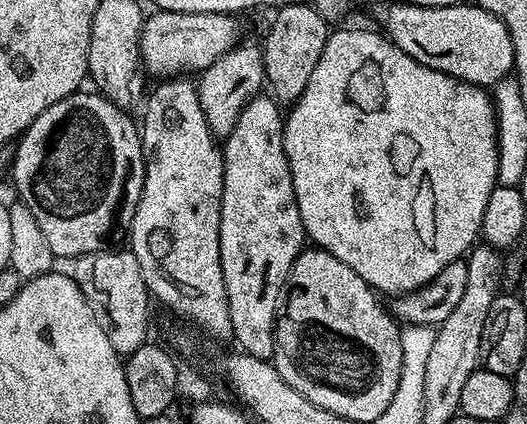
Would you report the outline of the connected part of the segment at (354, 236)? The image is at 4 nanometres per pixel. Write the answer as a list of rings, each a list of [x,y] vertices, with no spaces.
[[[337,27],[330,32],[323,47],[323,55],[319,55],[319,63],[315,63],[315,71],[311,71],[311,79],[308,80],[303,95],[293,102],[285,117],[283,147],[287,163],[291,167],[299,215],[303,219],[306,238],[316,248],[325,249],[335,255],[335,259],[347,263],[347,267],[351,267],[351,271],[355,271],[355,275],[363,278],[378,294],[413,293],[431,279],[435,279],[435,275],[439,275],[439,271],[443,271],[447,263],[462,260],[478,240],[483,211],[487,211],[487,199],[491,199],[491,191],[498,184],[497,109],[493,105],[492,96],[482,86],[460,81],[443,71],[435,71],[411,59],[407,51],[400,49],[384,33],[345,28]]]

